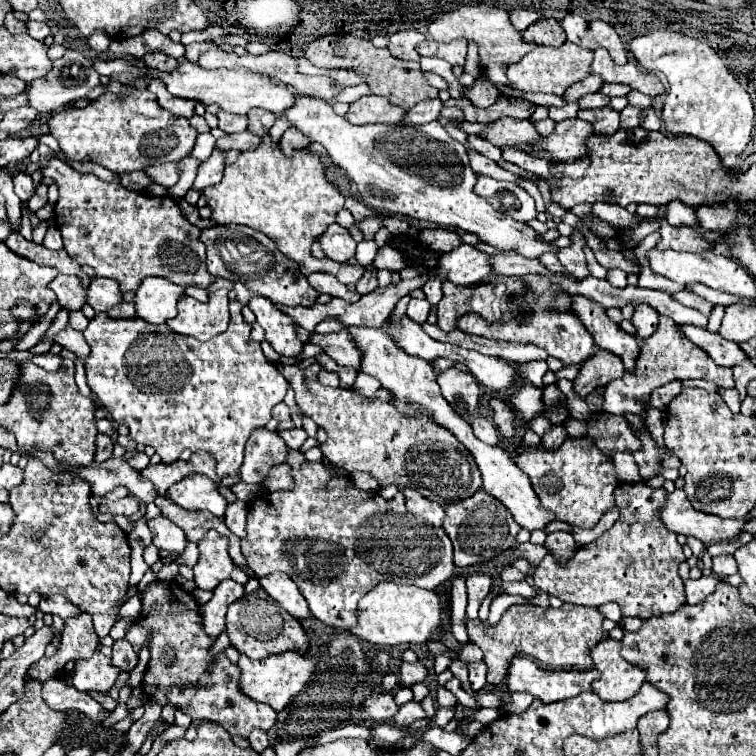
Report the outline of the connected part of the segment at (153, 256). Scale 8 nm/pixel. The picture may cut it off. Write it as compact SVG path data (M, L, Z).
M59 158L49 160L43 174L53 178L59 188L55 222L67 254L81 266L91 266L97 276L117 280L121 292L135 292L147 276L169 278L185 288L207 288L217 280L205 266L205 244L199 240L201 230L181 214L171 196L133 192L121 184L103 182L95 174L73 170Z

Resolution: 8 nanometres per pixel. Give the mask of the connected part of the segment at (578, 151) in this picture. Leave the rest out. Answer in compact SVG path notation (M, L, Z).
M571 118L563 120L555 126L555 130L545 136L541 142L535 142L537 156L547 158L547 160L579 160L587 156L587 146L585 142L595 134L593 124Z

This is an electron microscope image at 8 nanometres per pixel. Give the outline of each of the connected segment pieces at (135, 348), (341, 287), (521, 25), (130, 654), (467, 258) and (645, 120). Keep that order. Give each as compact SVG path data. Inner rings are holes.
M237 300L229 302L229 310L231 310L231 320L229 320L229 326L223 334L207 340L207 342L199 342L195 340L193 336L179 336L177 332L171 332L171 328L167 324L147 324L145 320L139 320L139 318L131 318L131 320L111 320L111 316L107 316L105 312L101 314L95 314L95 318L89 320L89 326L85 328L85 340L87 344L91 346L91 354L85 362L85 370L87 370L87 384L91 386L95 398L99 400L101 406L105 406L105 410L113 416L115 422L119 424L125 424L131 434L129 438L133 438L137 444L145 444L145 446L153 446L155 452L161 456L163 462L175 462L179 460L181 452L183 450L191 450L191 452L209 452L215 460L217 460L217 476L219 478L225 478L225 476L239 476L239 468L243 464L243 450L245 450L245 442L247 438L251 436L251 432L255 428L263 428L269 420L271 420L271 410L275 404L283 402L285 394L287 394L287 380L279 374L279 370L269 364L263 356L263 350L259 346L259 342L251 340L249 332L251 332L251 326L243 320L241 316L241 304Z
M313 272L307 280L309 280L309 284L311 284L319 294L337 296L337 298L343 298L343 300L347 300L347 302L357 302L361 297L356 291L347 290L345 284L339 284L339 280L335 280L335 276L331 276L331 274Z
M513 10L509 16L511 16L513 26L515 26L519 32L523 32L529 24L533 24L533 22L537 22L537 20L541 18L541 14L529 12L529 10Z
M121 638L113 644L113 656L111 656L111 664L115 664L117 668L121 670L133 670L137 666L139 658L137 658L137 652L133 650L133 646Z
M461 244L439 258L437 272L441 278L449 278L455 284L477 284L481 280L493 280L495 274L487 264L491 256L471 244Z
M653 106L649 108L643 108L641 110L641 126L645 130L659 130L661 128L661 120L659 120L659 114L655 112Z

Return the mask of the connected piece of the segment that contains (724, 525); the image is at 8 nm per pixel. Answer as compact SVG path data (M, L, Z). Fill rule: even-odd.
M675 490L667 496L667 504L661 510L661 520L669 530L685 536L695 536L703 544L735 540L747 522L747 518L725 520L719 516L703 514L691 508L683 490Z

